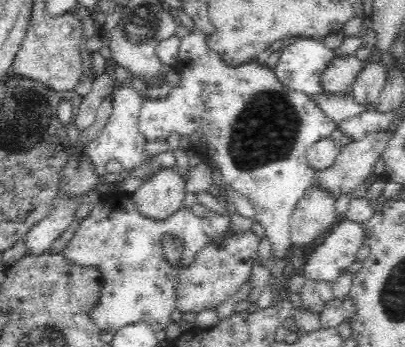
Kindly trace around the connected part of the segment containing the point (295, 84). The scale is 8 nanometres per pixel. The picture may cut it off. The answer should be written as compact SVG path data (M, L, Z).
M307 37L287 44L279 52L279 62L272 68L279 82L283 83L287 89L305 93L310 99L313 94L321 92L319 87L319 74L323 66L327 65L335 56L335 52L329 49L323 41L313 40Z

